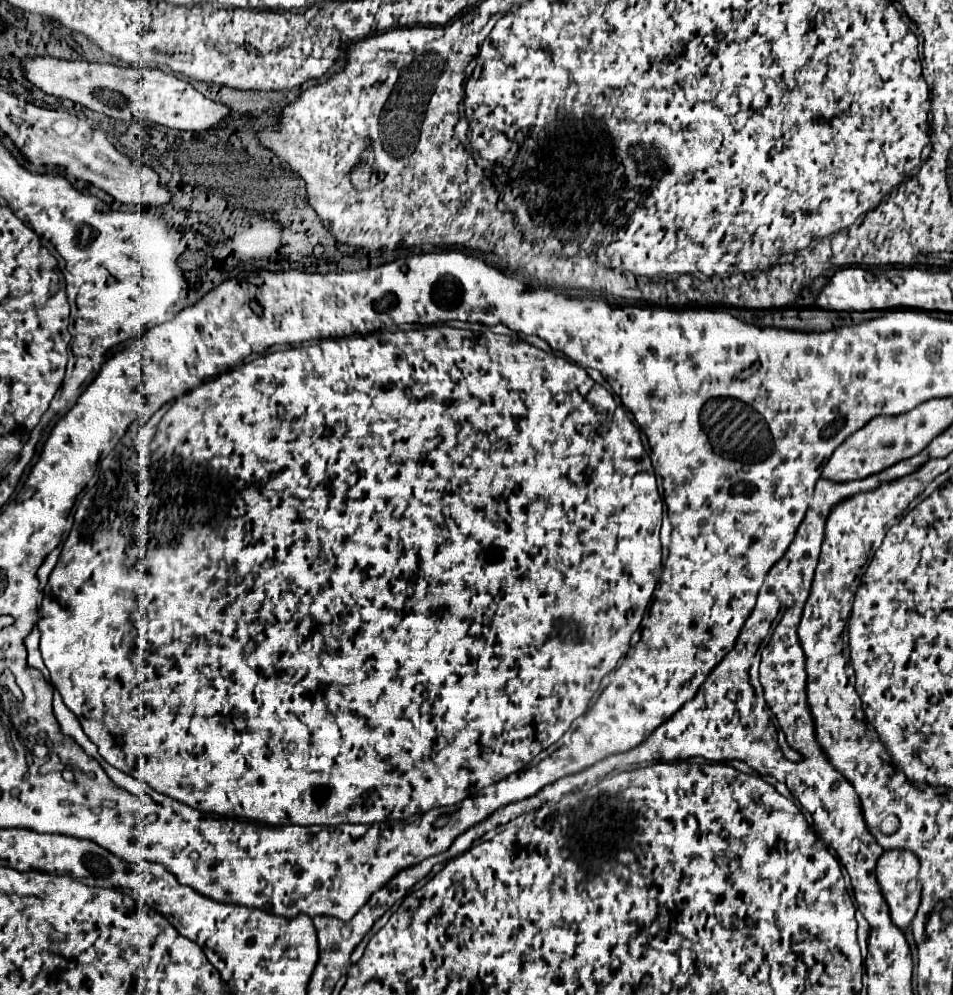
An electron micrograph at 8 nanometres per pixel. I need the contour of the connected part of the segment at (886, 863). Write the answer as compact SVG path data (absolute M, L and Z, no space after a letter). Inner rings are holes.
M888 849L876 863L876 877L882 895L890 907L892 921L906 929L914 919L920 905L920 879L918 857L904 849Z

